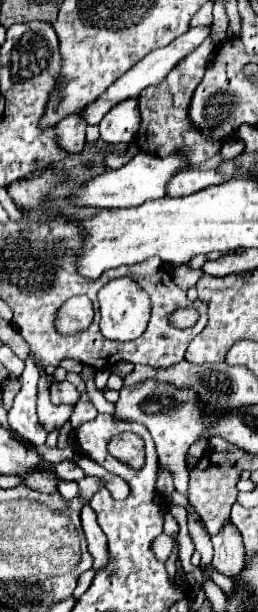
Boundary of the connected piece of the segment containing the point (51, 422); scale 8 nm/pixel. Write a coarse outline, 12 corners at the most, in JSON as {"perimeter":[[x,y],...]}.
{"perimeter":[[41,370],[37,416],[45,432],[59,430],[70,419],[73,405],[56,406],[49,400]]}

